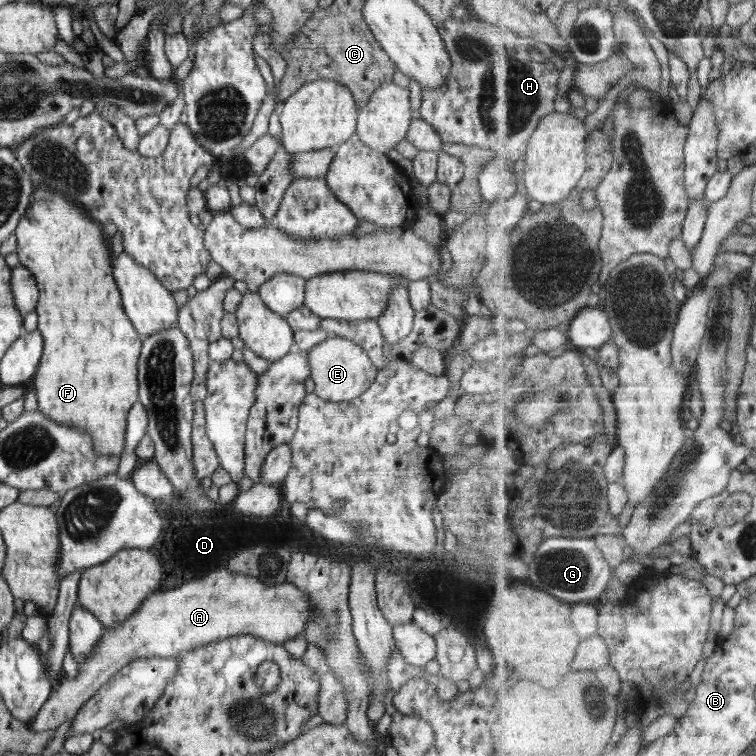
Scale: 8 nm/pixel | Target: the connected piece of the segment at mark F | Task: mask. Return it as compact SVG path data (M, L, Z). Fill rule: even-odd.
M36 187L30 206L20 217L13 233L13 249L20 264L30 270L40 289L40 300L35 308L37 328L43 338L43 352L34 375L38 410L52 422L86 430L92 436L96 454L121 455L126 444L127 416L139 397L138 361L142 338L122 308L120 292L112 276L112 252L106 256L110 243L102 227L76 202L68 202L53 190Z

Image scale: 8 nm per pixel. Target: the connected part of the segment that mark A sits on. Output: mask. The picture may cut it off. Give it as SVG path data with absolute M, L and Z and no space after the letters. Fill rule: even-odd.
M220 568L218 570L210 572L210 574L207 574L206 576L199 578L198 580L195 580L194 582L190 582L190 584L184 584L184 586L181 586L180 588L174 588L174 590L168 590L165 592L158 592L153 593L149 596L149 598L146 598L144 602L140 606L138 606L137 612L130 618L128 618L125 622L122 622L119 624L118 627L112 628L112 629L106 629L102 631L102 638L98 638L98 644L94 646L94 650L92 650L92 654L88 654L86 656L86 660L82 662L78 666L78 676L74 676L74 678L70 679L69 677L63 677L59 685L53 689L52 694L50 694L50 698L42 705L42 708L38 711L38 714L36 714L36 717L34 717L34 720L30 722L29 726L31 730L34 730L34 732L46 732L46 730L52 730L52 728L58 728L61 724L64 724L64 722L71 721L75 716L76 713L80 710L80 707L84 705L92 696L94 696L94 693L100 689L100 687L103 687L105 683L112 678L116 673L119 672L120 669L124 668L124 666L130 664L130 662L135 661L136 659L141 659L144 657L176 657L178 654L180 654L180 651L188 651L196 648L198 645L205 645L209 642L218 642L222 639L233 637L233 636L240 636L240 635L252 635L255 637L260 637L266 639L268 642L272 642L274 644L283 644L287 640L292 640L292 638L296 638L298 634L302 634L302 632L305 631L305 629L308 627L308 624L312 620L318 620L318 618L314 617L314 605L312 605L312 601L310 601L310 595L306 593L306 591L302 591L302 589L296 587L296 585L284 581L283 583L277 584L277 585L271 585L263 583L258 577L250 576L246 574L239 574L238 572L230 571L228 568Z

